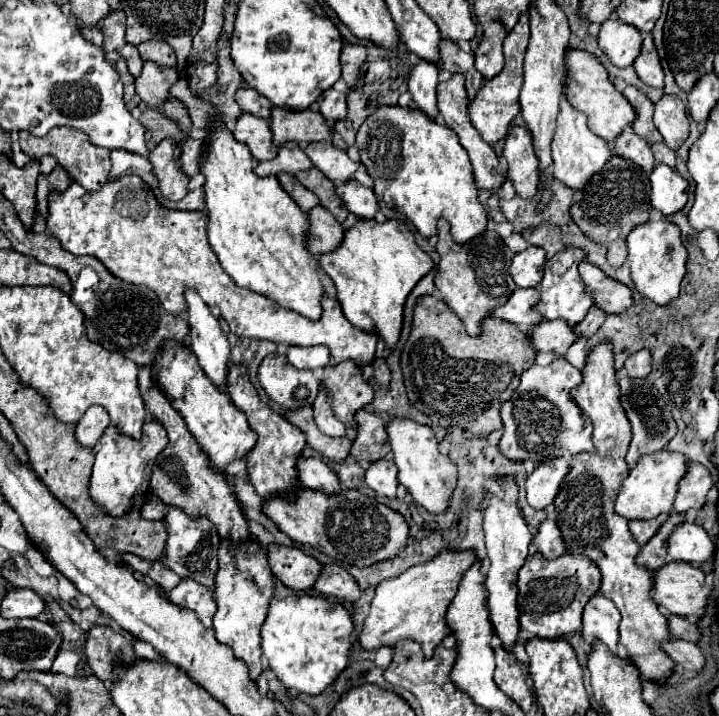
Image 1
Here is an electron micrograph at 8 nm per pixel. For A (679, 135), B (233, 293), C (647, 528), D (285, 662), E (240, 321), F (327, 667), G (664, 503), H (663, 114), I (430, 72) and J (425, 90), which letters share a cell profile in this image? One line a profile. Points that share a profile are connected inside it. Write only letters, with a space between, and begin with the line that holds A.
A H
B E
C
D F
G
I J

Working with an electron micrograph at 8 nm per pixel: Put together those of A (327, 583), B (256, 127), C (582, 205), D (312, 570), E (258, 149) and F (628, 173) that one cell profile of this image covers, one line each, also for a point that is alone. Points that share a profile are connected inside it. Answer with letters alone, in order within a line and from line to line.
A
B E
C F
D

